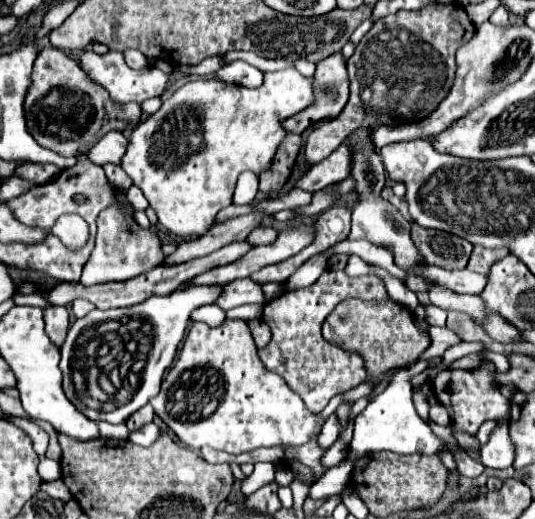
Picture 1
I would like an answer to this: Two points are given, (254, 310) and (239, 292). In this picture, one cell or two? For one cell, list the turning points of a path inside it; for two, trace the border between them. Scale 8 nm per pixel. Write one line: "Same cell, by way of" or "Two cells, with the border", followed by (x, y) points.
Two cells, with the border (226, 313), (229, 310), (242, 306), (243, 304), (264, 304)

